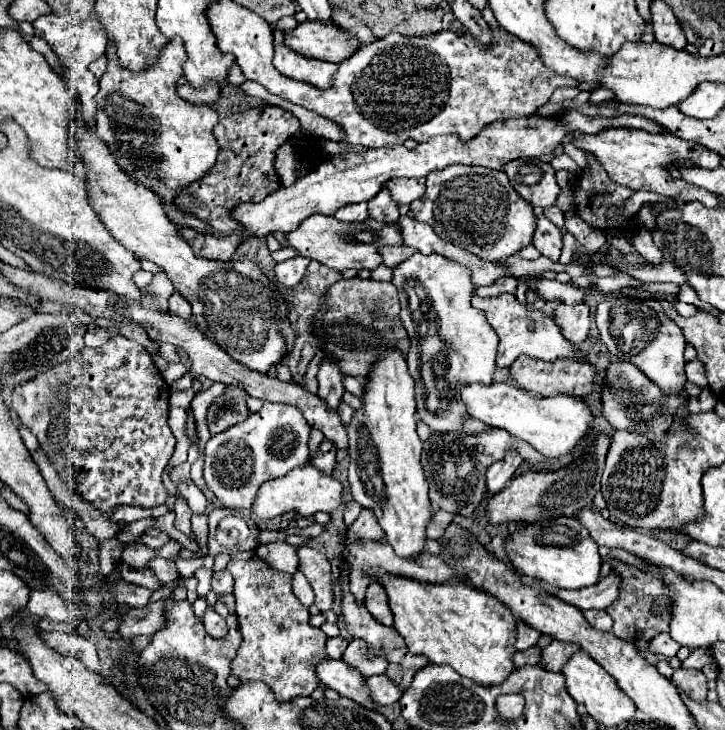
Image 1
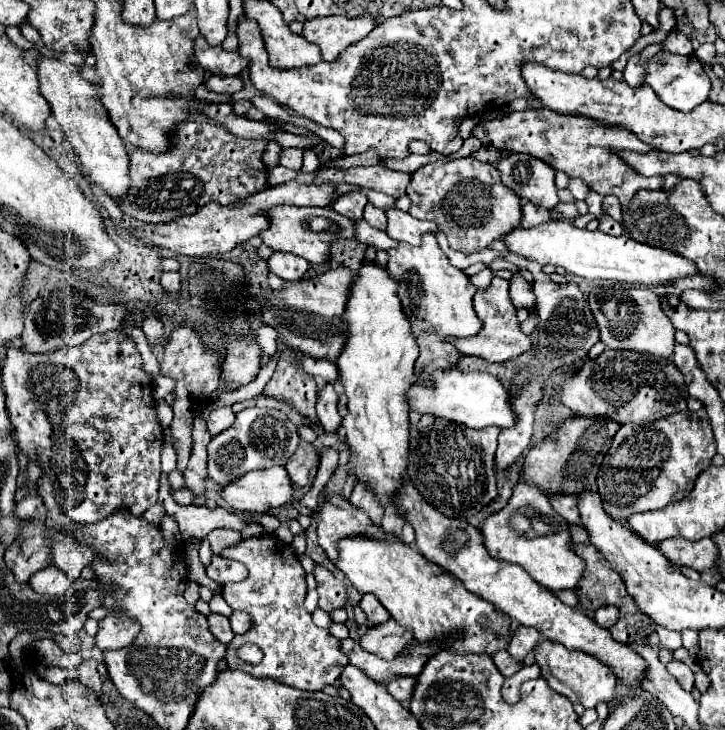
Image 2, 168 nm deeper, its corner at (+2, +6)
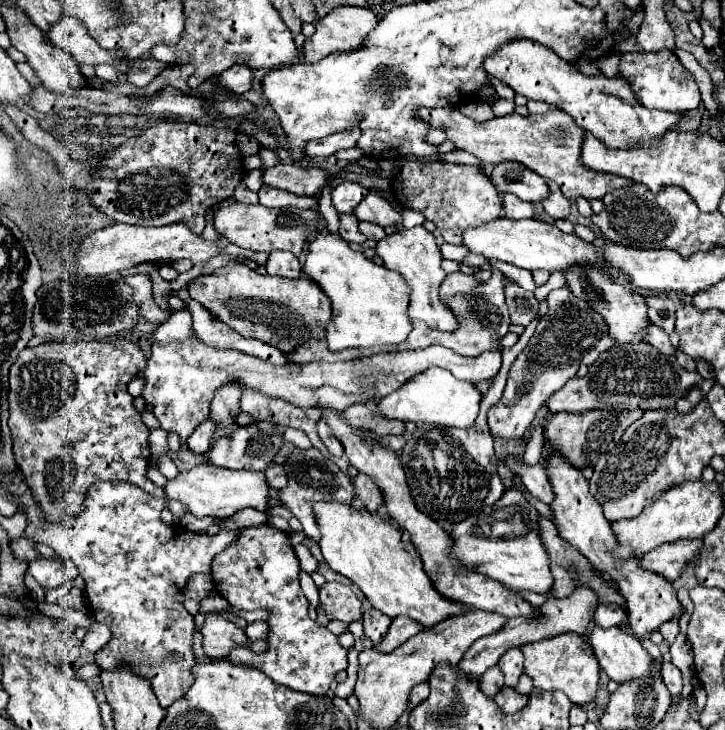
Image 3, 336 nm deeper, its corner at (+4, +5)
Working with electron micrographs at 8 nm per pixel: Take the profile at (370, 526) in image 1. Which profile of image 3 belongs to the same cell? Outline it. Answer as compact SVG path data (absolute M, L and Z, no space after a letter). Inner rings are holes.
M358 474L354 478L354 486L358 490L356 496L362 500L362 504L368 506L368 510L378 510L378 506L382 504L382 494L378 486L374 486L374 482L366 474Z

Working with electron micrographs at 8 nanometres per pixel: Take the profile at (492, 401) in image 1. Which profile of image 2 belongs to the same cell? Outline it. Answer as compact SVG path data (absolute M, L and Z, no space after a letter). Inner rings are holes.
M446 369L436 371L432 377L432 385L412 385L408 391L408 403L412 411L418 413L432 413L456 423L462 423L472 429L484 429L484 427L500 427L508 429L518 419L512 409L510 393L500 383L498 377L490 373L468 373L460 369Z

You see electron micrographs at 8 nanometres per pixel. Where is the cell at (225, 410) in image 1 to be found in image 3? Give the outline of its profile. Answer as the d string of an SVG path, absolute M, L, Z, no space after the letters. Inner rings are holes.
M208 418L208 420L202 422L202 424L192 432L192 436L188 438L188 444L186 444L188 450L194 452L194 454L204 454L204 452L208 452L210 440L212 440L214 432L216 432L216 426L214 426L212 420Z

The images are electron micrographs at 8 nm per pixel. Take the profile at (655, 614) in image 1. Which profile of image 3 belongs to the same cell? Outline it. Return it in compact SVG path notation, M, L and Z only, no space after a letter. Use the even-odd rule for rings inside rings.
M538 516L538 534L540 534L540 538L542 538L542 542L544 542L546 550L548 550L548 556L550 556L550 566L552 566L552 574L554 574L552 594L554 594L556 598L566 598L568 594L572 594L572 592L576 590L576 586L588 586L588 588L592 588L592 590L598 594L598 598L600 598L602 604L604 604L604 602L624 604L624 598L620 596L620 592L612 590L612 586L606 584L604 578L598 578L598 576L594 574L590 562L588 562L572 544L564 542L564 540L558 536L558 530L556 530L556 526L552 524L552 520L548 520L548 518L544 518L544 516ZM574 578L578 578L578 584L574 582Z

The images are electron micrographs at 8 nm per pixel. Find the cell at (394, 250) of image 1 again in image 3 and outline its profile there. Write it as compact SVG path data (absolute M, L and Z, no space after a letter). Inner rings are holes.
M338 214L340 216L340 236L348 242L366 242L364 234L358 230L358 220L352 216L352 214Z

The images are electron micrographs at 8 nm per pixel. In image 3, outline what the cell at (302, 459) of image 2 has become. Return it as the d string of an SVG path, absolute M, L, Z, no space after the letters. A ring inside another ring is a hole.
M274 464L270 466L266 472L266 478L268 478L268 486L270 488L276 488L276 490L282 490L286 486L286 474L284 474L284 466L280 464Z

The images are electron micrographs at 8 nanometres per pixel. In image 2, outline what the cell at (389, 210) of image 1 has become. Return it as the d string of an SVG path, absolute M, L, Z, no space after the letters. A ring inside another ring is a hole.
M368 203L366 207L364 207L364 219L372 225L372 227L376 227L376 229L386 229L386 213L384 213L384 209L378 209L378 207L374 207L372 203Z

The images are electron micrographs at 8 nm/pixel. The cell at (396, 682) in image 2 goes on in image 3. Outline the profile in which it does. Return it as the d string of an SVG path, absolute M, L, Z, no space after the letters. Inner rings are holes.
M424 682L424 684L418 684L414 690L412 690L412 694L410 694L410 704L412 706L418 706L420 702L424 702L428 698L428 684Z

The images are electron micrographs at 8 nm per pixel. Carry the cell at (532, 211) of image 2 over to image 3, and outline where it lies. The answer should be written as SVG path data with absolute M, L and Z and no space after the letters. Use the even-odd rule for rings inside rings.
M500 194L500 196L502 196L502 210L504 210L506 218L520 220L520 218L532 218L534 216L532 204L516 198L514 194Z

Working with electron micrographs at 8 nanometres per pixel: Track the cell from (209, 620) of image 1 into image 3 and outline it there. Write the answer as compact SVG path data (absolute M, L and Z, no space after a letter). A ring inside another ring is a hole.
M208 614L202 626L202 636L204 636L204 652L212 660L226 658L228 652L240 646L250 646L252 652L264 652L268 650L266 640L252 642L242 628L238 628L234 622L226 620L220 614Z

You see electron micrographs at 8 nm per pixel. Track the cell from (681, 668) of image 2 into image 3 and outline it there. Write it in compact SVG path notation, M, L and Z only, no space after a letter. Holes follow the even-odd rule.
M662 662L662 678L672 696L682 692L682 676L680 676L680 670L672 662Z

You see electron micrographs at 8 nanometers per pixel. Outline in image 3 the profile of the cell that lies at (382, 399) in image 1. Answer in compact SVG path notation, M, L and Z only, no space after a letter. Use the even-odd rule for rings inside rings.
M322 230L308 244L308 256L302 272L324 290L332 302L332 318L326 326L328 350L388 346L408 338L412 322L406 314L408 284L398 272L374 264L362 252L354 252L338 234Z

